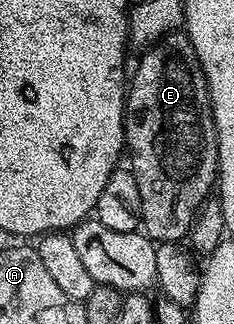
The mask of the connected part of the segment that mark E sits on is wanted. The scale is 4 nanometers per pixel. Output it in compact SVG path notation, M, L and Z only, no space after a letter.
M184 33L164 35L142 55L145 56L138 61L137 68L134 71L132 68L125 96L127 163L129 159L128 166L135 177L135 185L139 185L141 227L144 234L154 240L165 241L170 237L190 234L201 208L210 198L209 190L212 187L214 190L218 182L217 134L205 74L189 36Z

